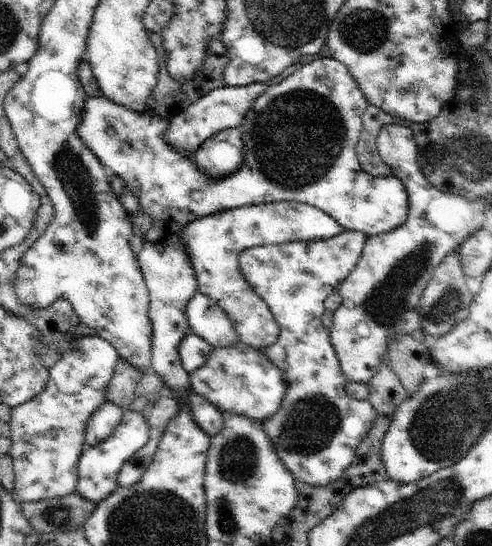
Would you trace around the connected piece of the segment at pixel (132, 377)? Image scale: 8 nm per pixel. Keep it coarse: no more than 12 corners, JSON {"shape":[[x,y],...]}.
{"shape":[[119,358],[107,401],[124,411],[136,398],[144,374]]}

